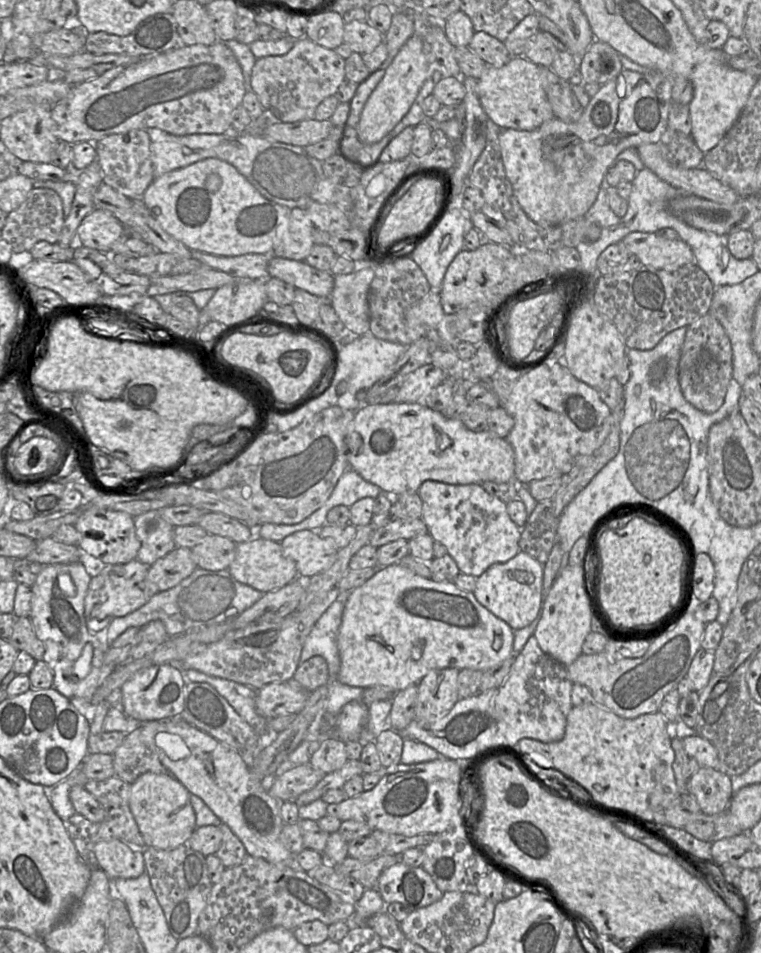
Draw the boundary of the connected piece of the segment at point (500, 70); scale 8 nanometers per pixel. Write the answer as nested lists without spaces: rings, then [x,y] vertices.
[[[513,56],[509,62],[500,67],[488,65],[477,80],[476,94],[487,117],[501,129],[532,131],[554,118],[552,107],[542,84],[542,66],[522,56]]]

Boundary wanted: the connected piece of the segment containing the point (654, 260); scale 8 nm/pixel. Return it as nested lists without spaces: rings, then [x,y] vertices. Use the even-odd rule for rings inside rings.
[[[633,232],[623,238],[621,244],[646,267],[675,270],[695,263],[692,249],[681,239],[670,240],[656,233]]]

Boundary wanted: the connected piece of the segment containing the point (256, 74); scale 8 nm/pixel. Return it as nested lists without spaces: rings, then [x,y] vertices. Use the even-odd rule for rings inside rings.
[[[297,39],[293,48],[282,56],[256,59],[250,79],[250,90],[259,98],[274,121],[293,123],[313,119],[318,105],[336,93],[345,78],[345,59],[334,50],[322,47],[310,39]]]

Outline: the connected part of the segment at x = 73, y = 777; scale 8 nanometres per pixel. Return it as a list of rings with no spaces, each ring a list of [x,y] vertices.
[[[81,762],[64,780],[56,785],[44,787],[54,811],[64,823],[76,813],[69,797],[71,788],[76,785],[83,786],[86,782]]]

